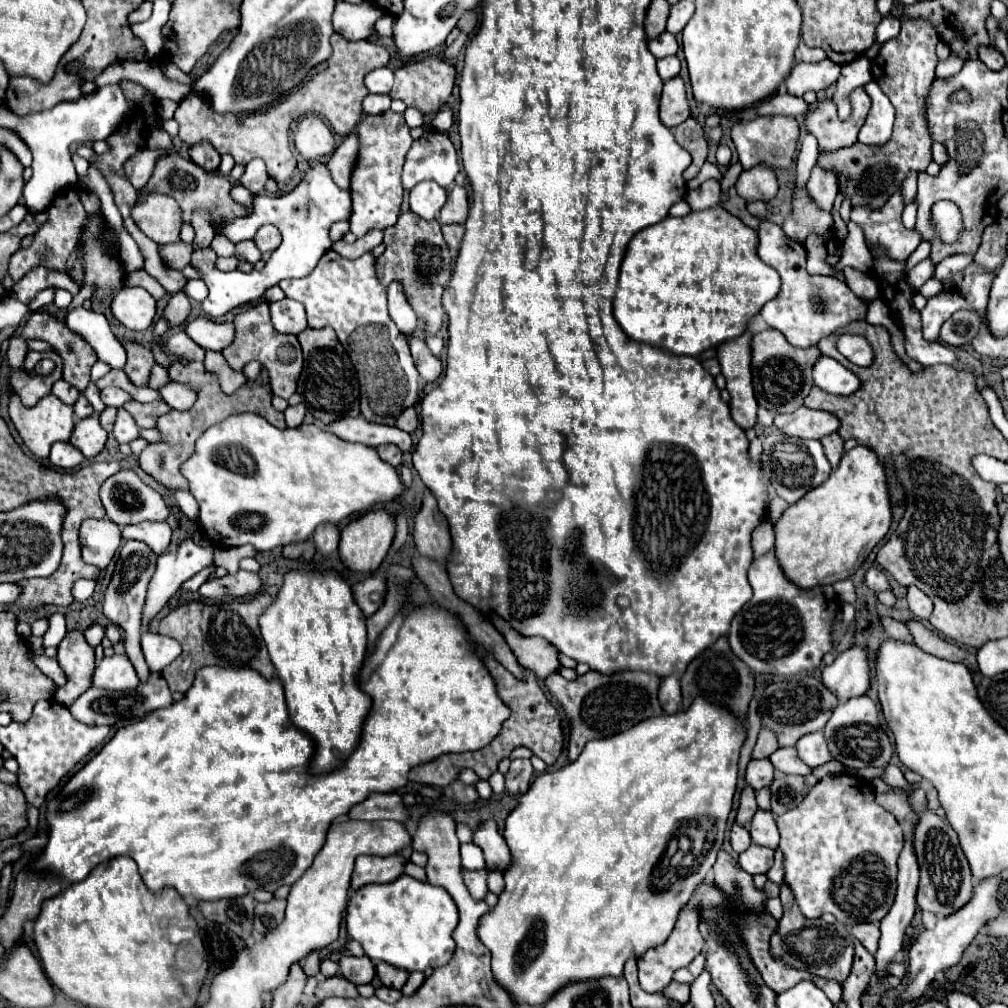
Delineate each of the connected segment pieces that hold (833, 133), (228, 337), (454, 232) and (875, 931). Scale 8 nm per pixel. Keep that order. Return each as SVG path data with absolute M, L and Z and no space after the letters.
M857 87L849 95L849 103L851 115L845 121L839 119L837 105L833 103L833 99L819 101L815 109L807 113L807 133L811 133L817 139L821 153L833 153L835 149L843 149L857 143L857 133L863 127L865 117L871 109L871 99L863 87Z
M197 317L189 323L185 323L185 333L197 345L201 345L203 349L211 349L211 351L223 351L235 339L233 321L215 323L207 317Z
M441 225L441 229L443 229L443 237L445 237L445 241L447 241L449 249L451 249L451 255L455 257L457 251L459 251L465 227L463 225Z
M859 923L851 929L853 937L861 941L861 945L871 953L875 955L877 951L877 943L879 943L879 927L875 923Z

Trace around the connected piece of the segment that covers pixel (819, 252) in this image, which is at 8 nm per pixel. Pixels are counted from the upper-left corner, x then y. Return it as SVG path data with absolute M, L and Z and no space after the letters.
M811 235L807 241L807 271L815 273L815 275L827 275L829 273L829 275L843 279L843 273L829 267L825 263L825 257L827 257L827 249L823 247L823 243L815 235Z

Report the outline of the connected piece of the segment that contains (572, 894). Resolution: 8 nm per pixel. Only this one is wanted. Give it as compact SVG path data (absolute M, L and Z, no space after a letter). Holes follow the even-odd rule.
M697 697L687 711L651 717L651 721L635 725L635 729L627 729L627 733L589 741L577 761L559 771L539 775L529 791L519 797L503 831L513 855L513 867L505 871L505 891L499 895L497 907L483 917L479 927L481 941L493 953L493 975L515 1001L543 1005L567 983L605 975L619 977L629 957L639 959L647 949L667 941L679 909L687 905L721 849L737 787L739 749L745 739L747 727L731 709L711 705L703 697ZM711 813L711 819L693 819L695 815ZM681 833L687 837L695 835L695 839L691 839L691 855L697 865L701 859L703 863L697 871L681 875L669 885L669 879L663 875L653 875L655 869L663 871L663 867L659 867L661 859L667 861L669 871L689 871L697 867L671 865L673 845Z

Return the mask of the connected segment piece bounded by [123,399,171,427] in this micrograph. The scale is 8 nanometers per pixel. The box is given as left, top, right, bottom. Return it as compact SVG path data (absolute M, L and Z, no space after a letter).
M129 401L127 405L123 405L131 417L135 419L135 423L139 427L155 427L157 419L161 415L165 415L167 411L171 411L171 407L167 407L163 401L151 401L151 403L139 403L139 401Z

